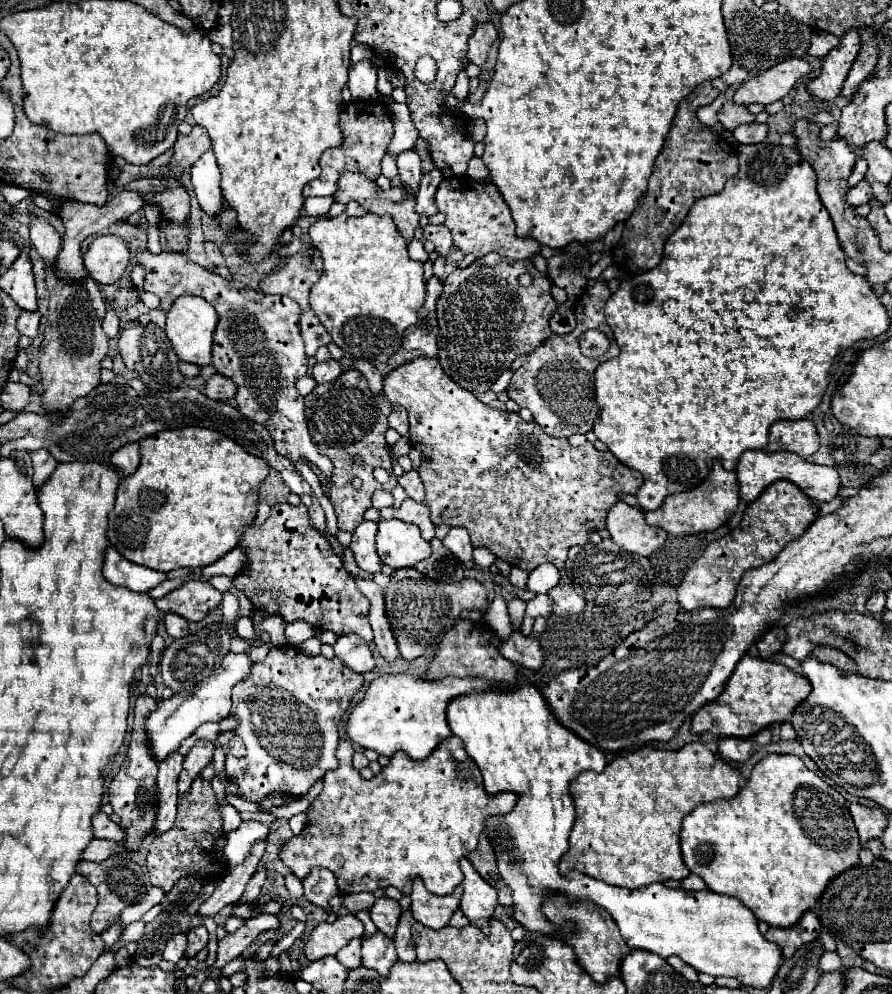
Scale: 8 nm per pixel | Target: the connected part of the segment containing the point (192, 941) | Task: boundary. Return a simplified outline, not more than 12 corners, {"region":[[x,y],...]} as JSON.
{"region":[[195,927],[187,933],[187,959],[207,945],[207,929]]}

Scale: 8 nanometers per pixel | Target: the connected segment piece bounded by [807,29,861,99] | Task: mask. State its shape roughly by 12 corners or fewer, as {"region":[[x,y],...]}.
{"region":[[855,29],[841,37],[807,83],[811,95],[835,99],[861,49]]}

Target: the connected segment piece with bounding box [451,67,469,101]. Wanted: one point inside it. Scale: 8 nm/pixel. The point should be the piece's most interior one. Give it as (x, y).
(461, 90)

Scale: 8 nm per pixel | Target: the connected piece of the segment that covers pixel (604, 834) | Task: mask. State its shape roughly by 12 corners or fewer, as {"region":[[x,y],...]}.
{"region":[[701,743],[641,747],[569,785],[559,873],[685,879],[683,817],[735,797]]}

